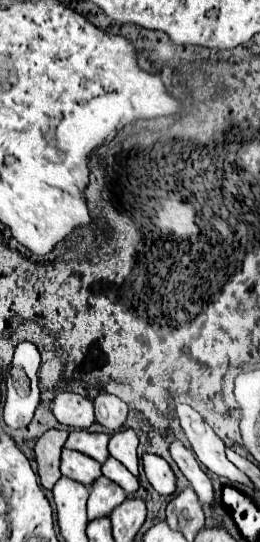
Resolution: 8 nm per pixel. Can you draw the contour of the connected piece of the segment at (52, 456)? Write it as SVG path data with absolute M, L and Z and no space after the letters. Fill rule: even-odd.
M53 428L53 430L47 430L35 444L35 460L39 468L39 478L45 490L51 490L61 478L59 458L67 436L69 436L67 430Z

